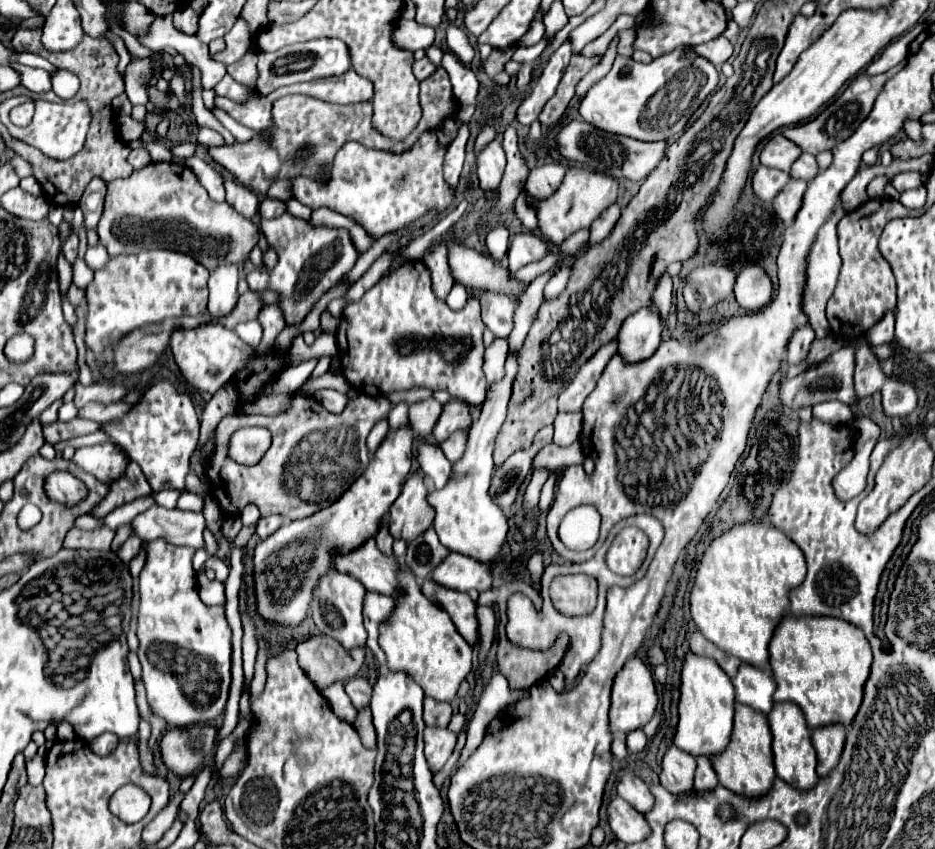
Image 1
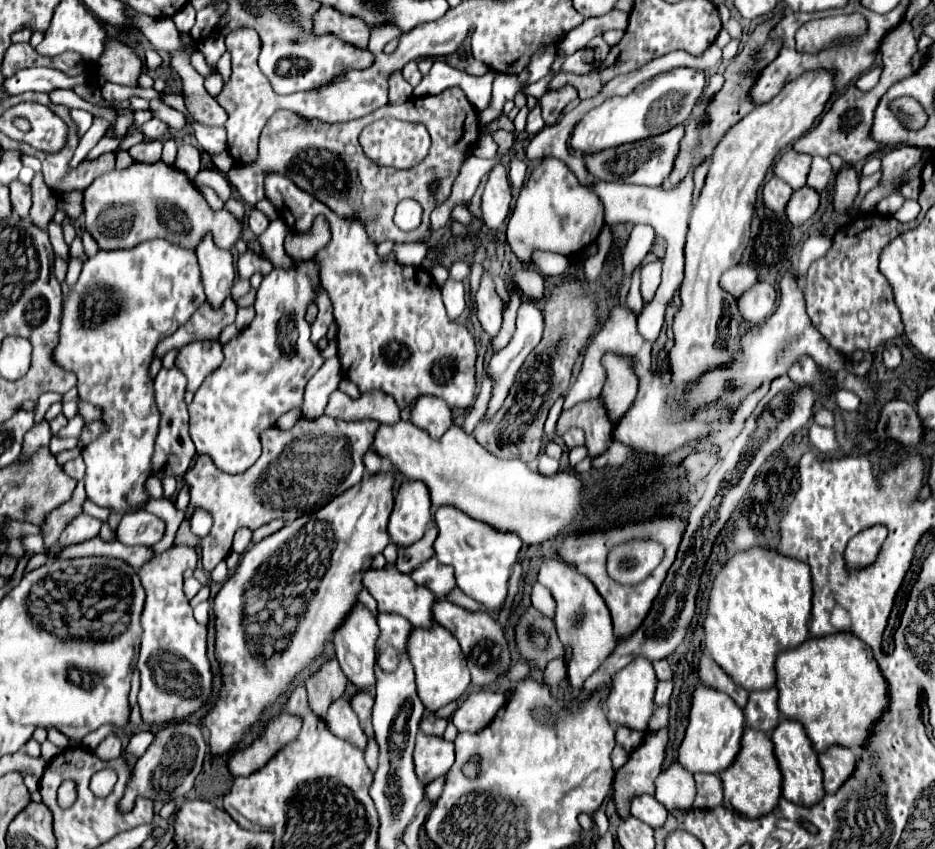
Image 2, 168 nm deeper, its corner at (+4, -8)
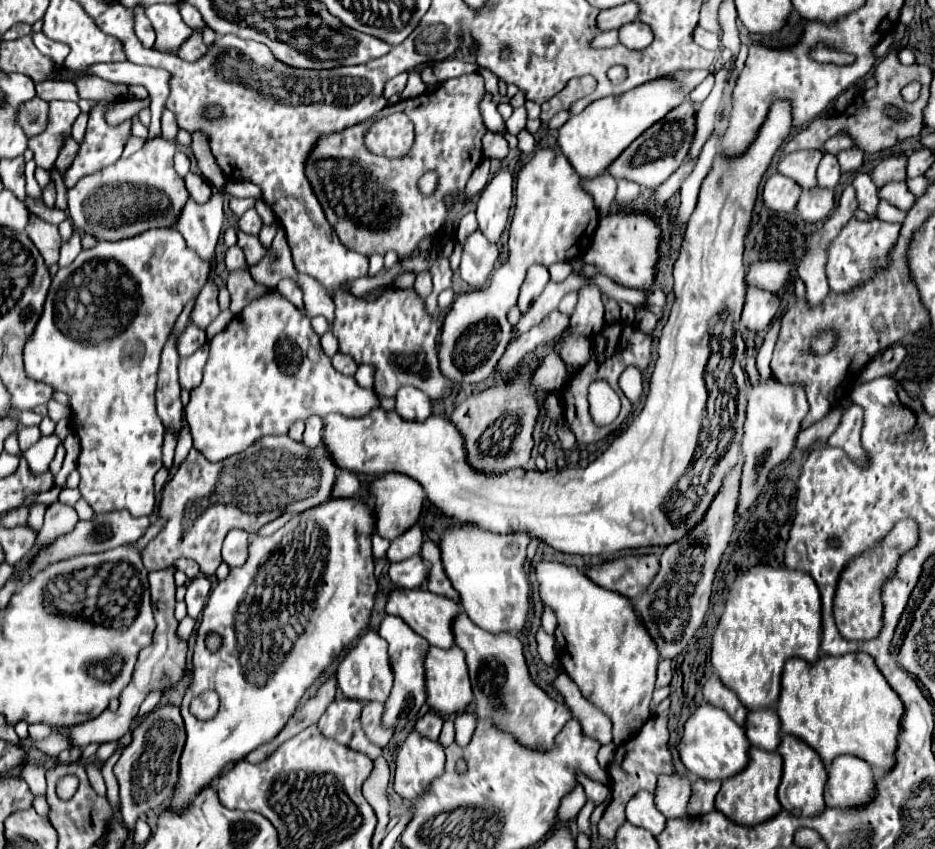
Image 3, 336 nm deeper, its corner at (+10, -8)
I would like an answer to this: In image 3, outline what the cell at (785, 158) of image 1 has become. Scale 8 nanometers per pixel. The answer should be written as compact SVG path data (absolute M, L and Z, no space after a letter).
M808 149L808 151L798 151L798 153L790 153L786 157L780 159L778 163L778 173L798 181L798 185L802 185L804 189L816 187L818 179L816 179L816 169L818 163L822 159L822 151L816 149Z

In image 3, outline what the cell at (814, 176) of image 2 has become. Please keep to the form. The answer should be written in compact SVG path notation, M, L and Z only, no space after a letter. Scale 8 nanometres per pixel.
M824 153L822 161L820 161L820 167L818 167L818 185L834 189L838 185L838 181L840 181L838 159L832 153Z

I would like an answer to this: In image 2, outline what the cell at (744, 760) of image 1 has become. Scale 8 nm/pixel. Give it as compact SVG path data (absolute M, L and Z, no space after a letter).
M746 727L740 753L736 755L736 761L724 773L720 773L720 779L724 785L722 805L726 809L732 809L748 819L768 815L776 807L782 789L782 775L778 769L778 761L774 757L774 745L770 741L770 735L756 733L754 729Z

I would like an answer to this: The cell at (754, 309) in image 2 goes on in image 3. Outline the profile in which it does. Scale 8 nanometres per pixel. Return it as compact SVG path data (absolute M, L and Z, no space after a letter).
M748 289L742 311L742 323L752 331L762 331L772 323L778 309L780 309L780 299L776 293L762 289Z

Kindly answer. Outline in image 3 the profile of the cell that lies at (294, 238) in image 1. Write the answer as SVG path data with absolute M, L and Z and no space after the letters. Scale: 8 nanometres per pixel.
M272 291L272 293L268 293L268 295L264 295L264 297L256 299L256 301L252 301L240 315L236 315L236 317L230 321L230 325L228 325L224 331L220 331L220 333L212 339L212 343L210 343L210 359L208 359L208 363L206 363L206 367L204 367L204 379L202 379L202 383L200 383L196 389L190 391L190 403L188 403L184 409L186 409L186 419L188 419L188 423L190 423L194 447L196 447L204 457L208 457L210 461L222 461L222 459L226 459L226 457L230 457L230 455L242 453L246 447L250 447L256 439L260 439L260 437L264 437L264 435L286 435L288 429L290 429L290 425L292 425L294 421L298 421L298 419L306 421L306 419L312 417L312 415L326 417L328 413L340 413L340 415L346 415L346 417L362 417L362 415L366 415L366 413L368 413L372 407L376 407L376 405L378 405L378 399L376 399L376 395L374 395L374 389L364 389L364 387L360 387L360 385L356 383L356 379L354 379L352 375L348 377L348 375L342 375L342 373L336 373L336 371L334 371L334 367L332 367L332 363L330 363L330 357L324 355L324 351L322 351L322 347L320 347L320 337L318 337L318 333L312 329L310 317L306 317L300 309L296 309L292 303L288 303L286 297L282 297L278 291Z

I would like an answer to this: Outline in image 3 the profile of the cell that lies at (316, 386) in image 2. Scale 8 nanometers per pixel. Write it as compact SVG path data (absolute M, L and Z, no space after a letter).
M310 417L310 421L306 421L302 445L306 445L308 449L316 449L320 445L320 433L322 433L322 417Z

